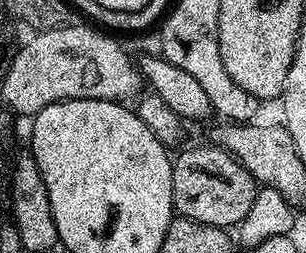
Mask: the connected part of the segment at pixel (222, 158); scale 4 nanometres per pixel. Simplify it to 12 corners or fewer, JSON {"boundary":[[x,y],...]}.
{"boundary":[[219,145],[172,164],[177,216],[232,229],[258,184]]}

